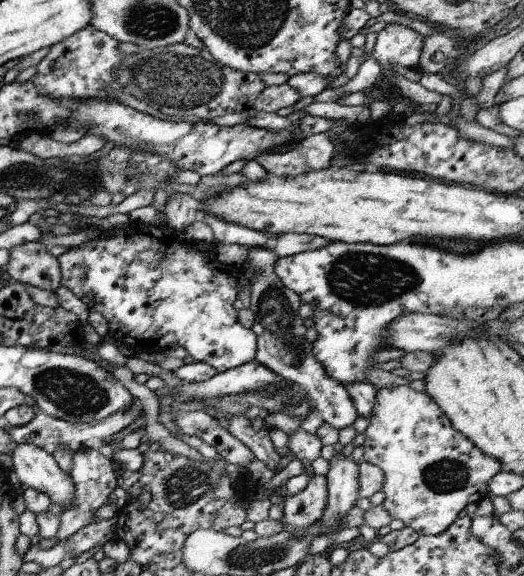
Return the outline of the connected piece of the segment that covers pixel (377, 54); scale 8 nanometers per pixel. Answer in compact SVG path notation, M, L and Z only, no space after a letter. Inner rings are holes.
M397 24L386 25L377 33L371 58L379 64L384 73L391 67L417 69L423 36L407 26Z

